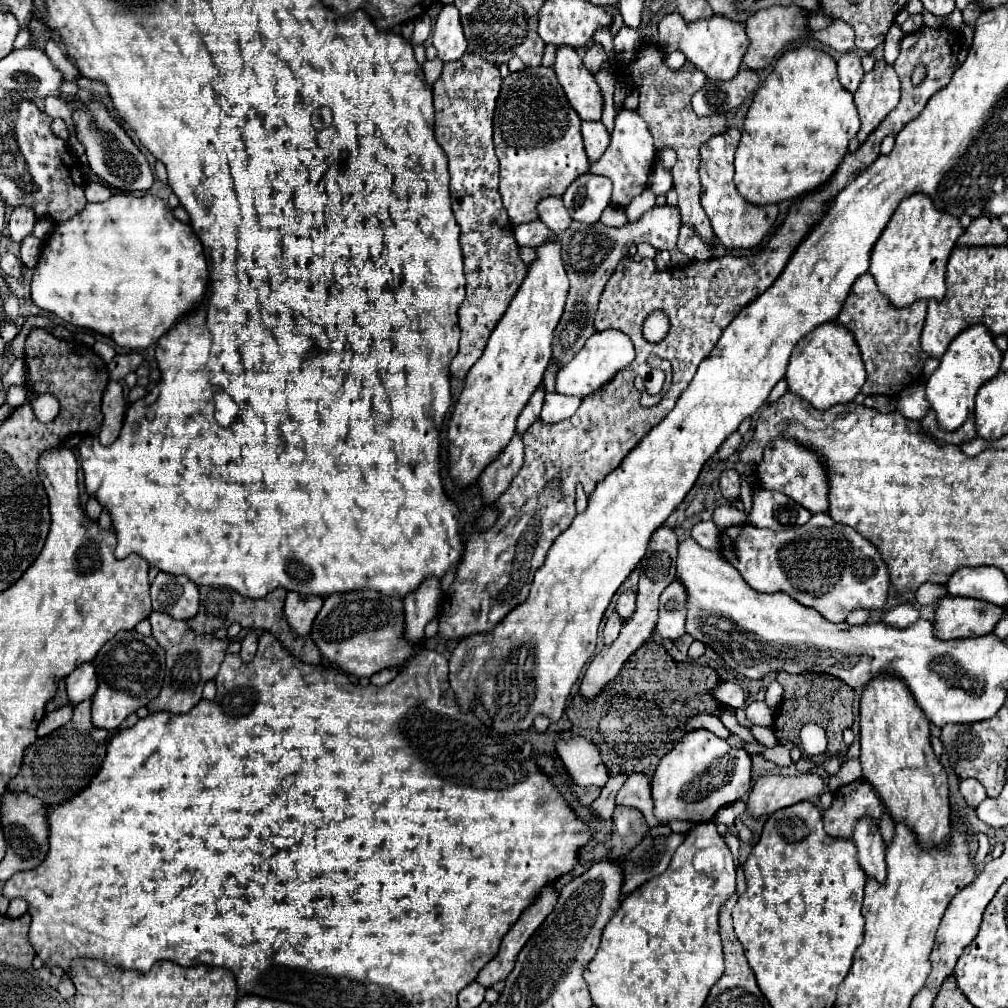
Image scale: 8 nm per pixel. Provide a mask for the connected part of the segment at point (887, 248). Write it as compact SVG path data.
M913 194L905 198L883 230L871 252L869 272L873 274L881 294L889 296L893 306L909 306L917 300L941 300L945 296L945 268L957 238L965 232L959 218L939 212L931 198Z

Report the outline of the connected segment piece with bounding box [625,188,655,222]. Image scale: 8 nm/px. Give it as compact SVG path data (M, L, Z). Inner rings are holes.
M647 188L647 190L643 190L643 194L639 194L639 198L633 198L631 204L627 206L627 210L625 210L627 212L627 220L629 222L639 220L641 214L647 212L651 206L655 206L655 194Z

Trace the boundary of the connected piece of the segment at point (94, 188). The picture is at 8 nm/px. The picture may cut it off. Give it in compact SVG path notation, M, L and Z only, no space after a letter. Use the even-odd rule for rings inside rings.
M87 184L85 186L85 198L87 202L105 202L111 196L111 190L103 184Z

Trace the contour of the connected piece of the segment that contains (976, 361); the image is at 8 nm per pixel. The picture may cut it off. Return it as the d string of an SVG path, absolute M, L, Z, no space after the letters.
M969 326L963 330L947 348L947 352L941 358L939 368L933 372L933 376L927 382L927 400L931 408L937 414L937 420L943 430L953 432L963 426L969 412L975 406L975 394L977 390L991 378L999 374L1003 354L993 342L993 334L985 326Z

